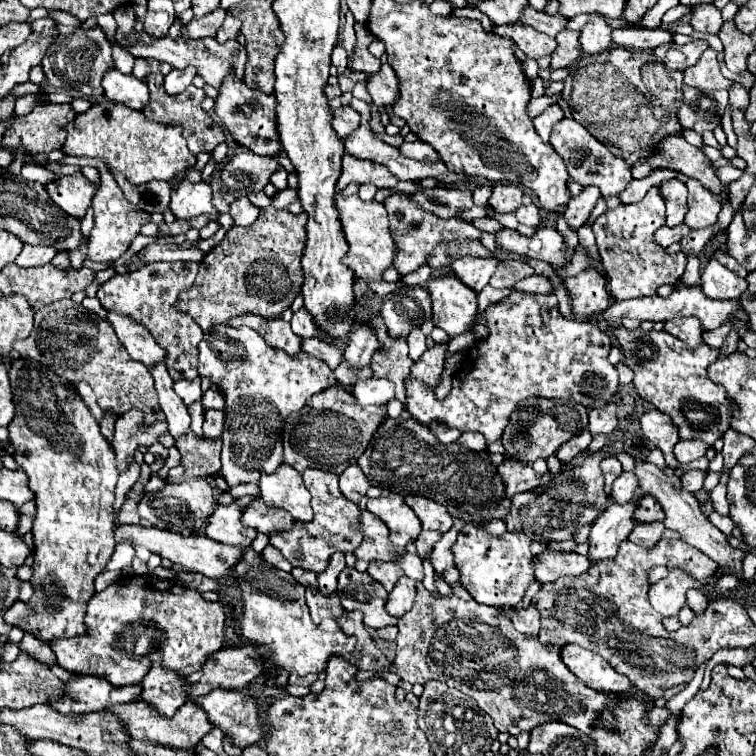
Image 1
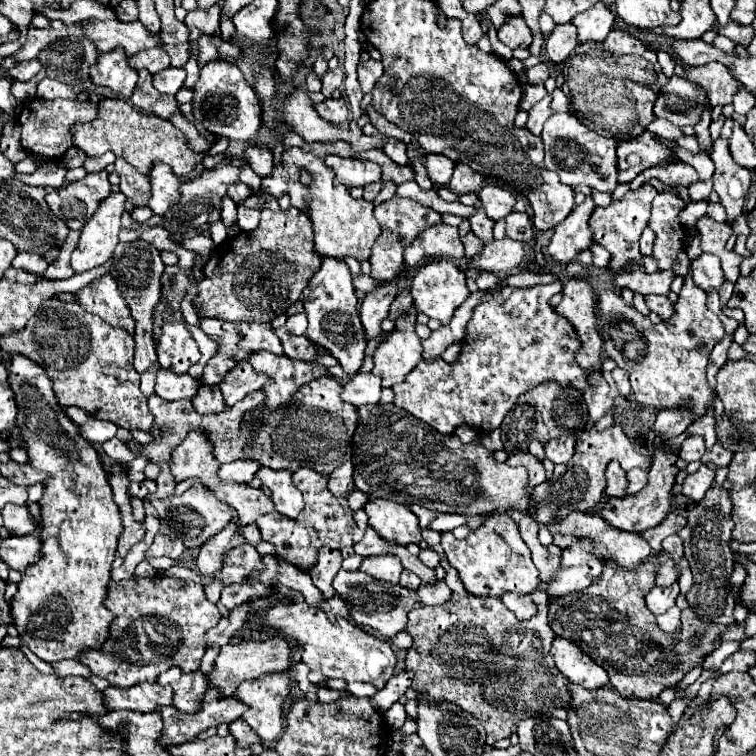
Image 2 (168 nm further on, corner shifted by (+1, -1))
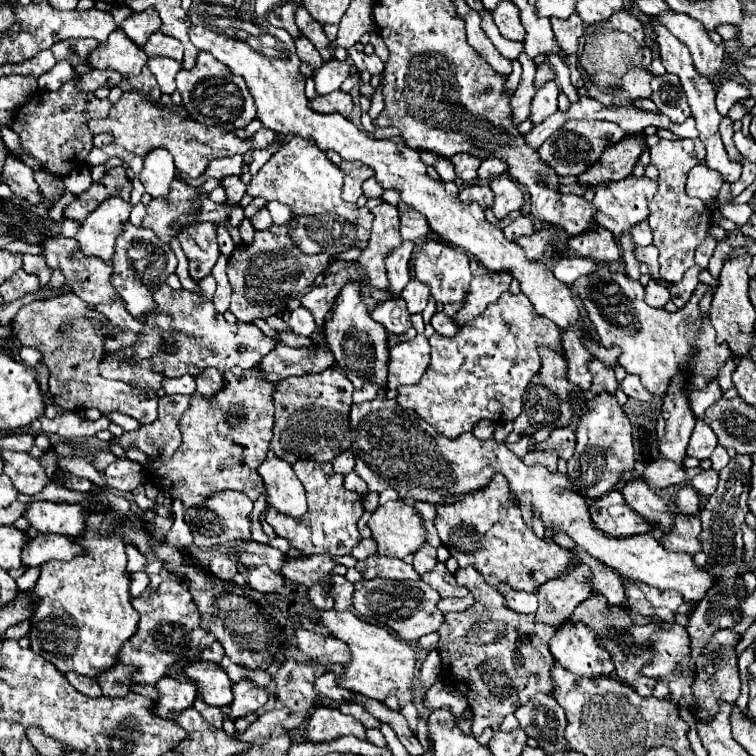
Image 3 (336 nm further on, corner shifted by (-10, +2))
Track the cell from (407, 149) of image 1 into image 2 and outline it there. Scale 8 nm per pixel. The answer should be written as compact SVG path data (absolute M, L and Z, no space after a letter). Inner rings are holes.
M425 153L425 167L429 173L429 179L435 185L445 185L449 183L451 175L453 175L453 167L455 163L451 159L445 159L445 155L437 155L437 153Z

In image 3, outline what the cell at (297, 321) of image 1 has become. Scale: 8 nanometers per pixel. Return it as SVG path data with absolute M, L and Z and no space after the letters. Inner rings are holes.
M306 308L292 310L288 326L292 328L292 332L296 332L300 336L312 336L312 332L316 330L316 324L312 324L312 314Z

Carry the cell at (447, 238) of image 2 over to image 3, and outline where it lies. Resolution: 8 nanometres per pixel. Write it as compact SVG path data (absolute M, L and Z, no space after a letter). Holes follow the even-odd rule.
M398 202L398 214L400 214L400 236L402 240L412 240L412 242L424 242L432 238L432 230L428 228L428 222L420 212L414 208L408 208L406 204Z

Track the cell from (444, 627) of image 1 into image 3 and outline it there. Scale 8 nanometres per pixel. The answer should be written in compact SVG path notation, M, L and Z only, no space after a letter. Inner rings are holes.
M458 568L454 572L458 584L464 584L476 598L476 604L464 612L450 612L440 626L440 660L444 678L458 688L474 712L472 732L482 734L484 728L502 724L516 706L530 700L536 692L550 694L550 668L554 664L548 652L548 640L556 628L536 624L534 614L518 614L504 608L504 598L476 572L476 568Z

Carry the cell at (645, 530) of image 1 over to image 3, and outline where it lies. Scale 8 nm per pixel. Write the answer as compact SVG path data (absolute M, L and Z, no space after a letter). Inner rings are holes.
M676 516L676 530L672 530L668 536L660 538L662 546L666 550L674 552L686 552L686 554L696 554L702 550L702 544L698 542L698 536L702 532L698 516Z

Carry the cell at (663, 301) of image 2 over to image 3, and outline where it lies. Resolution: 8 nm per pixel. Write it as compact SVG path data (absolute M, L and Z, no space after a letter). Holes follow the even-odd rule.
M650 280L650 282L648 282L648 286L646 286L644 300L646 300L646 304L648 304L648 306L660 308L660 306L664 306L664 304L670 300L670 292L668 292L668 288L664 288L664 286L660 286L658 282Z

